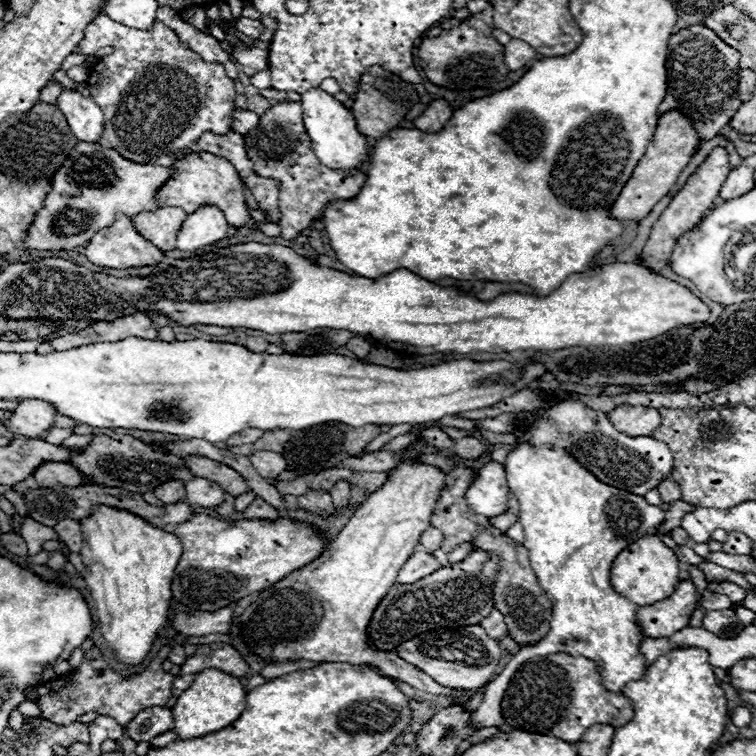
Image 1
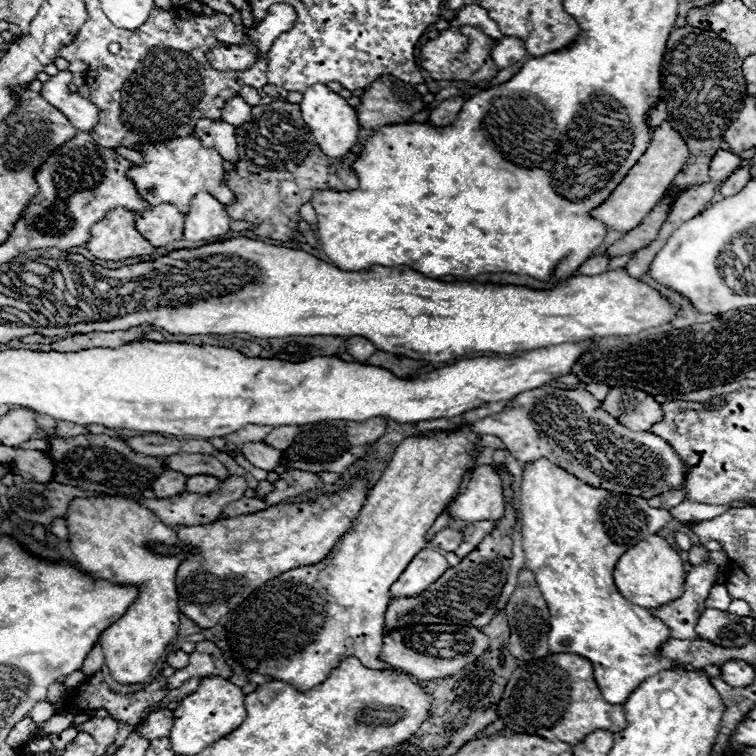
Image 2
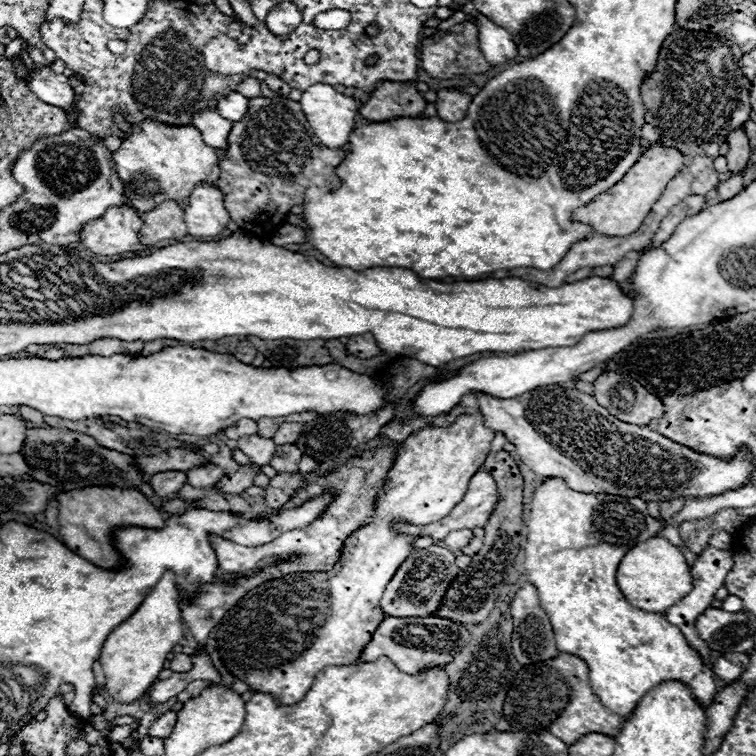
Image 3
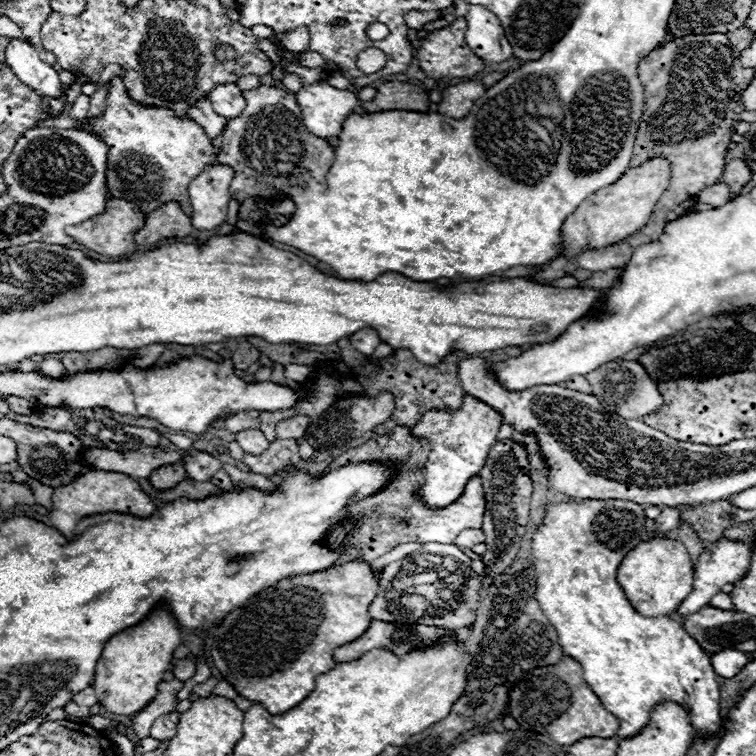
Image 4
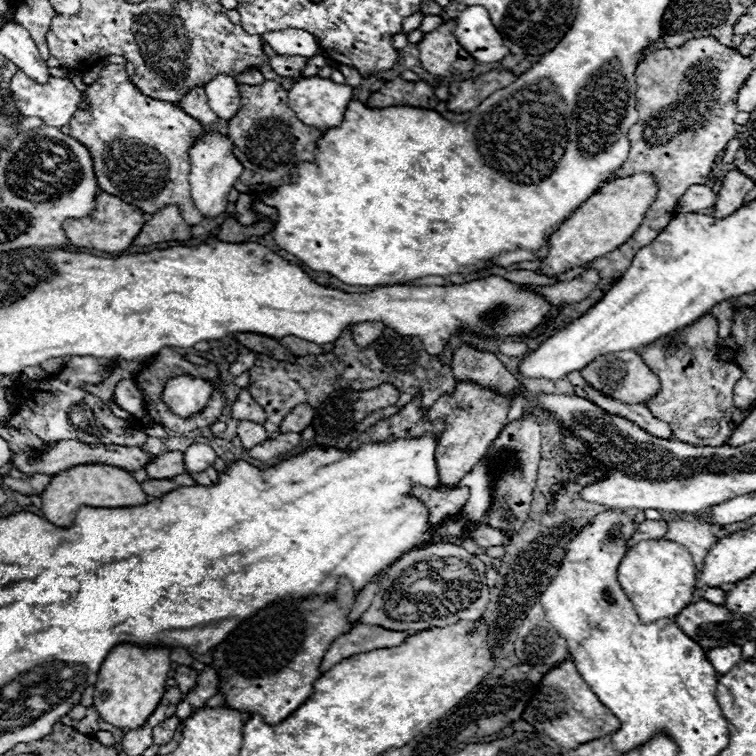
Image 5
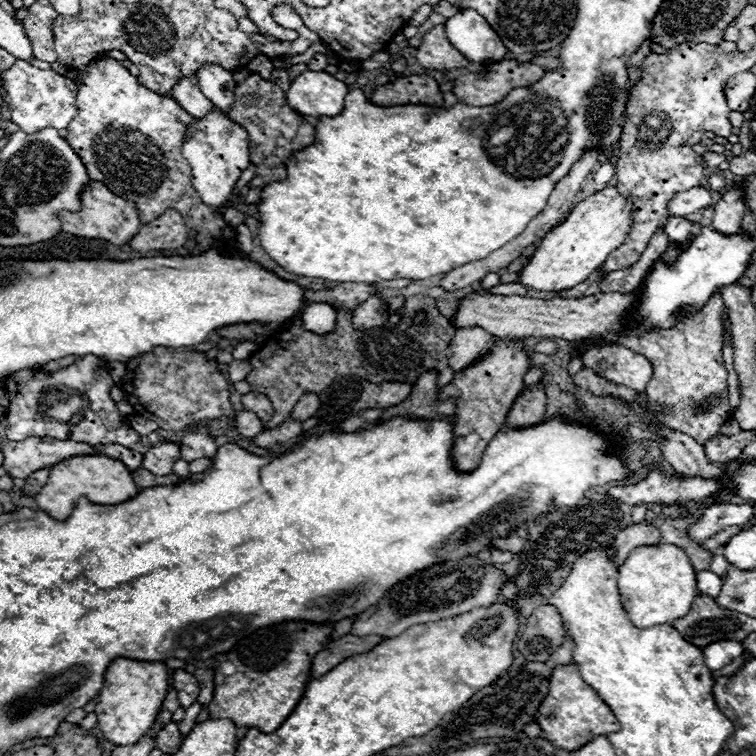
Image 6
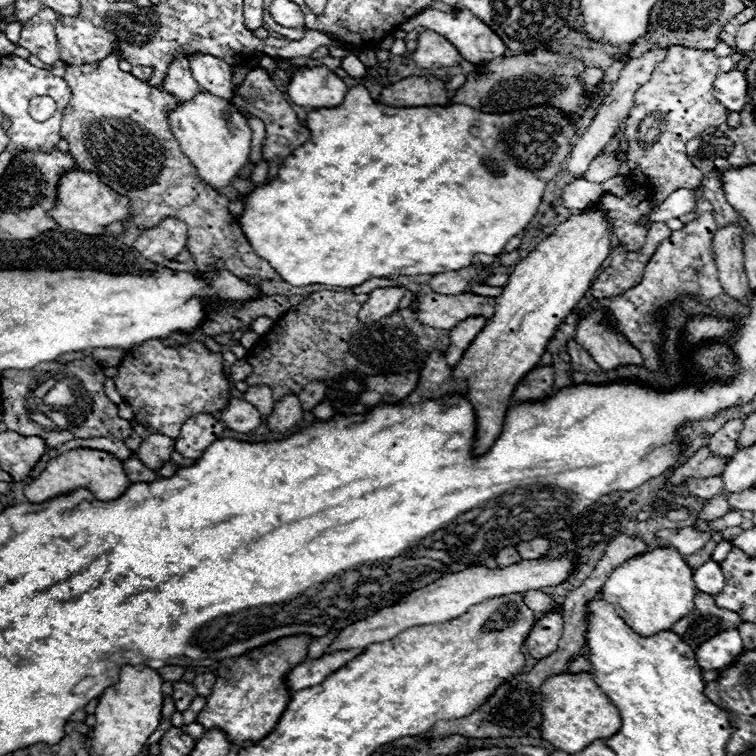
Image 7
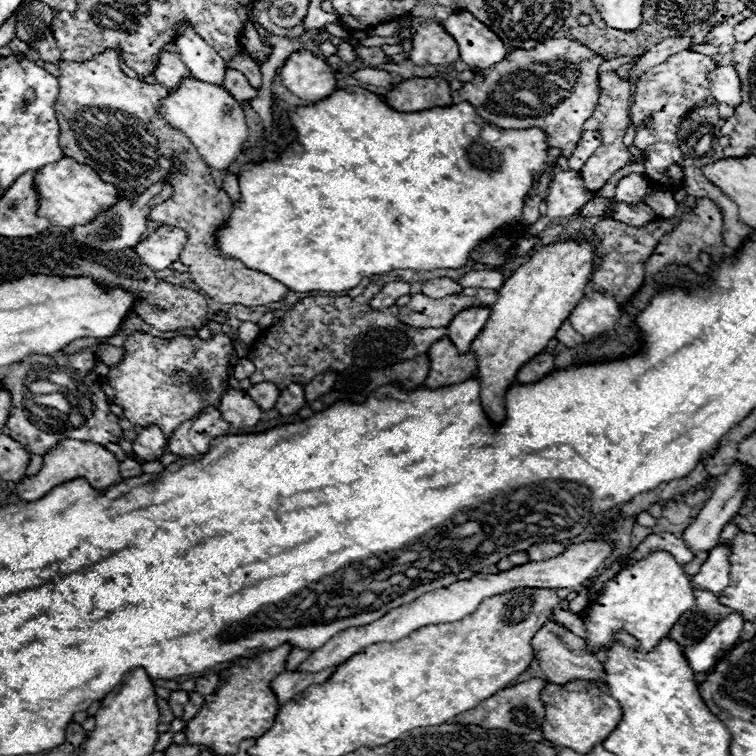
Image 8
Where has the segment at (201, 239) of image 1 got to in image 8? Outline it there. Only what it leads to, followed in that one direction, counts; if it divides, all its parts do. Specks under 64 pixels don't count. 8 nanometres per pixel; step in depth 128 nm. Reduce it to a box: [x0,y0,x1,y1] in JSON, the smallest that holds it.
[160,78,248,170]

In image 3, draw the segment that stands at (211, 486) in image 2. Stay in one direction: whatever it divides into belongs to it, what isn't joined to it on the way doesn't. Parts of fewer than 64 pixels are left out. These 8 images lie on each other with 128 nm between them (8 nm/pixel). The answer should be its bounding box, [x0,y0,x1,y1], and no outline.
[186,464,222,488]

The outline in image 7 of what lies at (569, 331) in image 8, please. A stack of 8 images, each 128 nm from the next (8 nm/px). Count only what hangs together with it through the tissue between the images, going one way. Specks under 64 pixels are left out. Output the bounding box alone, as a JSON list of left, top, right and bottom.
[568,340,602,372]

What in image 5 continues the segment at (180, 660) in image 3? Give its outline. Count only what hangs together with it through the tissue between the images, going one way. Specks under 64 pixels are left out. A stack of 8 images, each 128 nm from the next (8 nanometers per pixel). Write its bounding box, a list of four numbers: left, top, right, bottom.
[174,666,198,694]

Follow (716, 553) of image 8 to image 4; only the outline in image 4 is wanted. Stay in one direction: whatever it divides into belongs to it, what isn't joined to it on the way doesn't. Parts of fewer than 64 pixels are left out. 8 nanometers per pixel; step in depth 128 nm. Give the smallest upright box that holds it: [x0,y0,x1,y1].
[710,592,734,610]

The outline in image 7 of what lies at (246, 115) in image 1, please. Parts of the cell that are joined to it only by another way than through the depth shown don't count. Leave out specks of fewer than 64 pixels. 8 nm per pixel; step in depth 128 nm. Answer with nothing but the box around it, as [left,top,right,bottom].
[190,54,232,100]

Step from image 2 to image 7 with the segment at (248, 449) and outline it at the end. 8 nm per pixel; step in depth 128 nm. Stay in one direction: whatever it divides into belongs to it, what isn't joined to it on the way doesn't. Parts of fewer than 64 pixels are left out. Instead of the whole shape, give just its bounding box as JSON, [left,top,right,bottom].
[222,398,262,432]

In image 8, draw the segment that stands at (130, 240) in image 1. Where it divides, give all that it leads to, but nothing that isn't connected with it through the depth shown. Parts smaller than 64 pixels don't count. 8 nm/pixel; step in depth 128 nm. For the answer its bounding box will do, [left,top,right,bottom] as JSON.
[36,156,120,228]

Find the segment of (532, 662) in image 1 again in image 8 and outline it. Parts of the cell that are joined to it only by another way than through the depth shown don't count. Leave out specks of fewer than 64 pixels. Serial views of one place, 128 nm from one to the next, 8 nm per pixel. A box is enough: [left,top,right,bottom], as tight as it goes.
[542,680,622,754]

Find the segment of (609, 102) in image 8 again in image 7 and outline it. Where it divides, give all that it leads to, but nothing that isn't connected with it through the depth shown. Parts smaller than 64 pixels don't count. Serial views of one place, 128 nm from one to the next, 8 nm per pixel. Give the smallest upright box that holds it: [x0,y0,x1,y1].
[584,132,620,184]

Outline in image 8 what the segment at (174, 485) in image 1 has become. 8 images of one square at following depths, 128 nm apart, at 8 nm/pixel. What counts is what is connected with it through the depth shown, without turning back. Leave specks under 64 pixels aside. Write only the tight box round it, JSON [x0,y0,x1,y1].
[134,426,168,462]

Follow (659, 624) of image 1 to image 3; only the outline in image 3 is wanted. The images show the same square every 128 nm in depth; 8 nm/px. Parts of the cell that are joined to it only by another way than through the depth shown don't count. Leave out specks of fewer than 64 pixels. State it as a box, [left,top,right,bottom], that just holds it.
[664,546,734,668]

